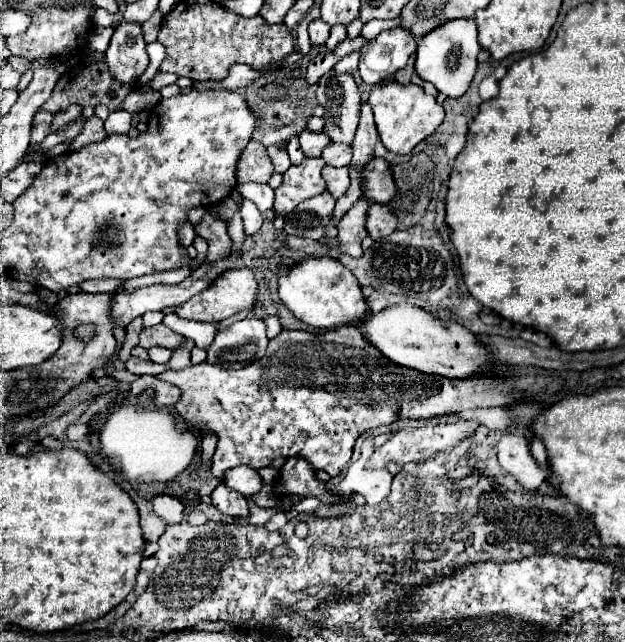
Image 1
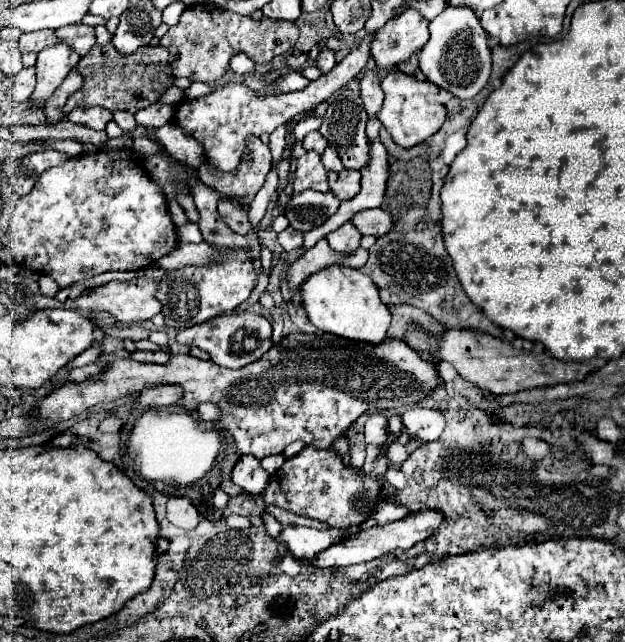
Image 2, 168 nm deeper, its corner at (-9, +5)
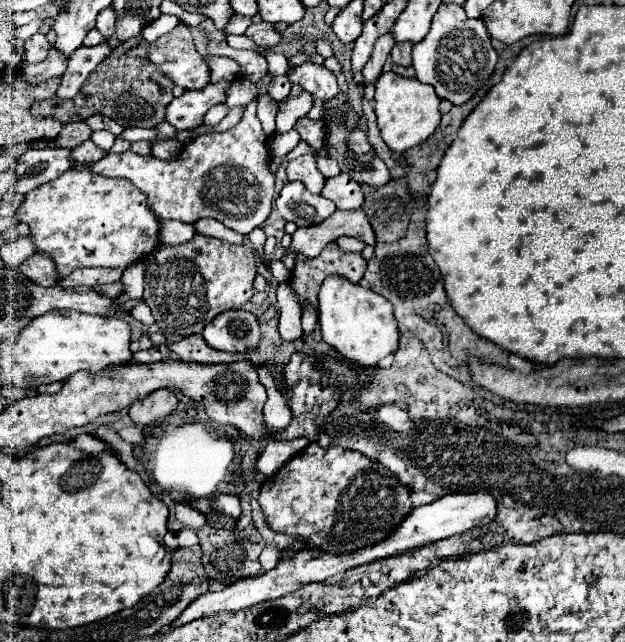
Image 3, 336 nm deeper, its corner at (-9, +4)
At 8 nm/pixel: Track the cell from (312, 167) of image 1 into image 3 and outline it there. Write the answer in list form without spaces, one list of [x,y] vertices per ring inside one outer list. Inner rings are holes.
[[[304,154],[304,156],[288,162],[286,174],[288,174],[288,180],[300,180],[314,194],[320,194],[324,188],[324,182],[326,182],[326,178],[318,172],[316,158],[312,158],[312,154]]]

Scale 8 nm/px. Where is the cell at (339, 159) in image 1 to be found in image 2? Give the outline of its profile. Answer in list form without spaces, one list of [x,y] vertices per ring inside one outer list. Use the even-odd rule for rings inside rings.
[[[330,147],[322,153],[322,163],[330,171],[342,171],[344,169],[344,165],[340,165],[340,157],[336,157],[336,151]]]

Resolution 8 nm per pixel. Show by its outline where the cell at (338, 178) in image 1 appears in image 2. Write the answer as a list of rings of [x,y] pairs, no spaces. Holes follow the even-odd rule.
[[[330,171],[328,173],[328,183],[330,183],[330,191],[336,193],[338,199],[348,199],[354,197],[360,191],[360,171]]]

